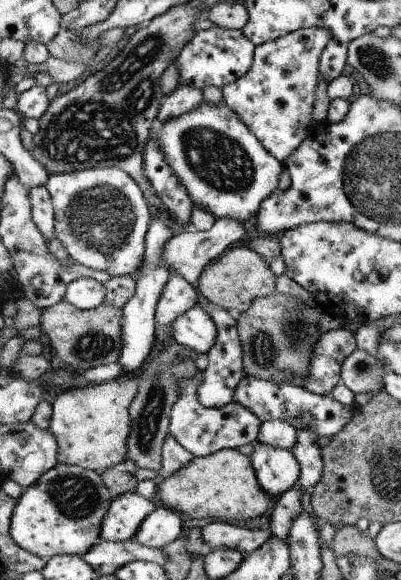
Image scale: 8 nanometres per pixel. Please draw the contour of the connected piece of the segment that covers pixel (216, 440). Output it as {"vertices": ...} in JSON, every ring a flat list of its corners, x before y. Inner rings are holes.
{"vertices":[[199,370,194,378,180,382,180,394,171,410,169,435,176,438,194,457,203,457,222,449,237,449,256,442,261,420,234,401,222,408,205,407,198,400,197,393,202,378,203,371]]}

